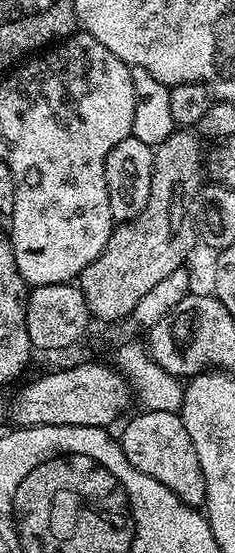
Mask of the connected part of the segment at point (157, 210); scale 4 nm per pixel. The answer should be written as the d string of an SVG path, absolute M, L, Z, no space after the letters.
M178 128L168 136L168 140L157 146L152 168L152 192L148 196L144 212L140 212L140 216L136 216L131 222L115 225L114 231L108 236L104 252L100 252L100 256L96 256L96 260L92 260L92 264L88 264L88 268L84 268L84 272L78 275L76 285L83 292L87 308L102 324L113 324L131 317L136 304L160 280L187 265L186 257L193 252L194 246L196 247L192 213L194 197L204 185L204 150L202 154L201 145L203 146L203 143L198 134L186 128Z

